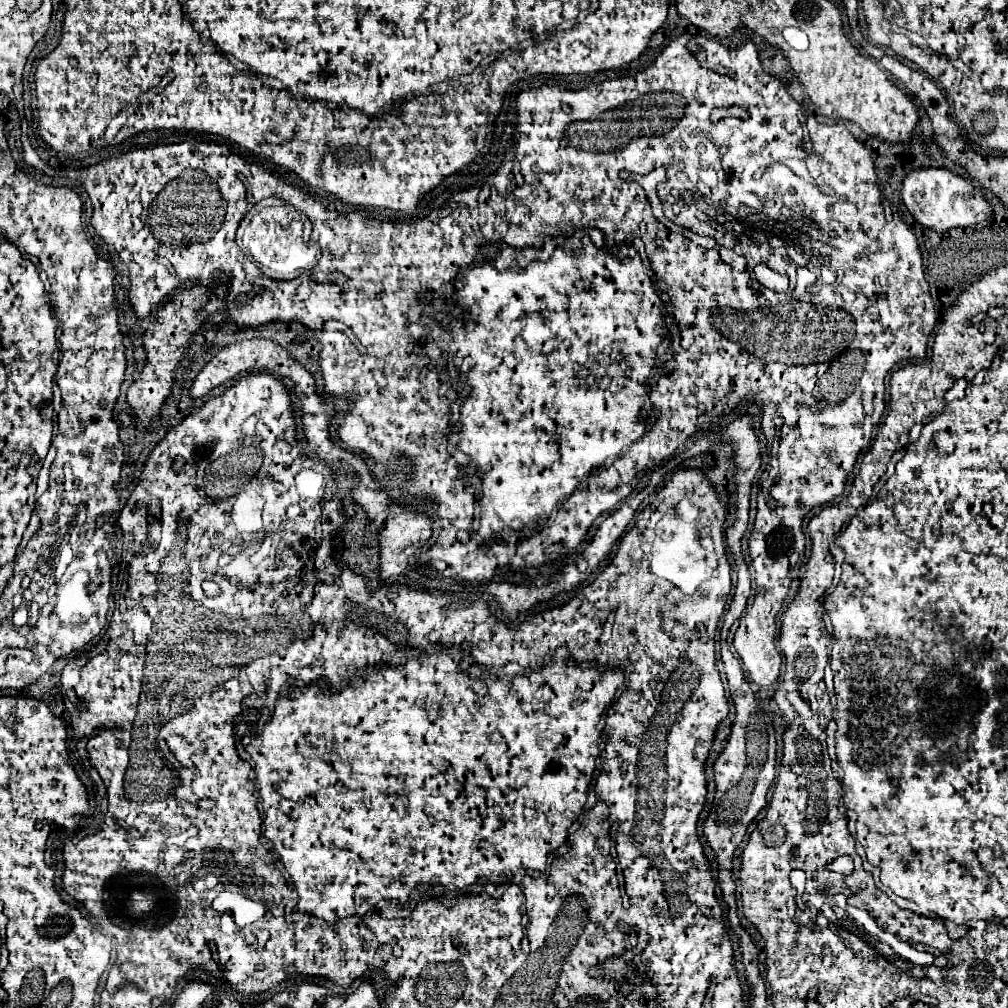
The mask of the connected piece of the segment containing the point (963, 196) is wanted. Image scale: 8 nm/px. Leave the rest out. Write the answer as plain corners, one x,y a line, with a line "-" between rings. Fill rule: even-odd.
930,166
912,169
906,168
906,178
902,182
902,200
918,224
944,232
956,226
982,223
982,220
986,220
992,214
992,208
984,200
982,188
974,186
972,182
952,174
946,168
-
907,171
910,172
907,174

